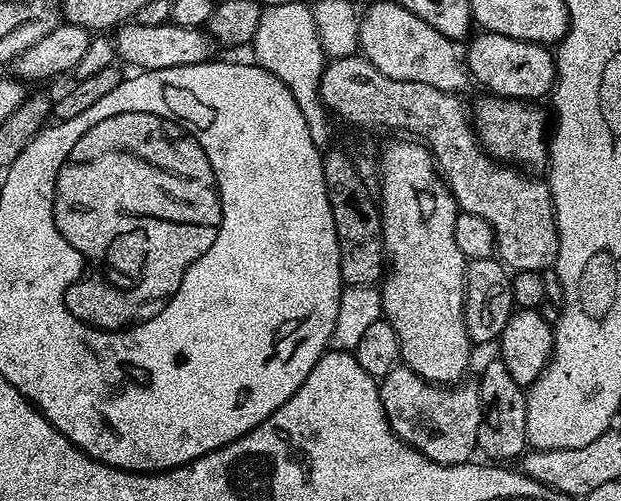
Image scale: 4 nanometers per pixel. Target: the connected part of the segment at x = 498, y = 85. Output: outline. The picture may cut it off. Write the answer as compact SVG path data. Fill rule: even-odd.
M484 31L476 35L477 38L474 36L468 42L467 66L470 78L485 88L482 90L495 97L516 97L530 103L541 99L537 97L548 98L552 94L553 83L557 79L557 62L546 46Z

